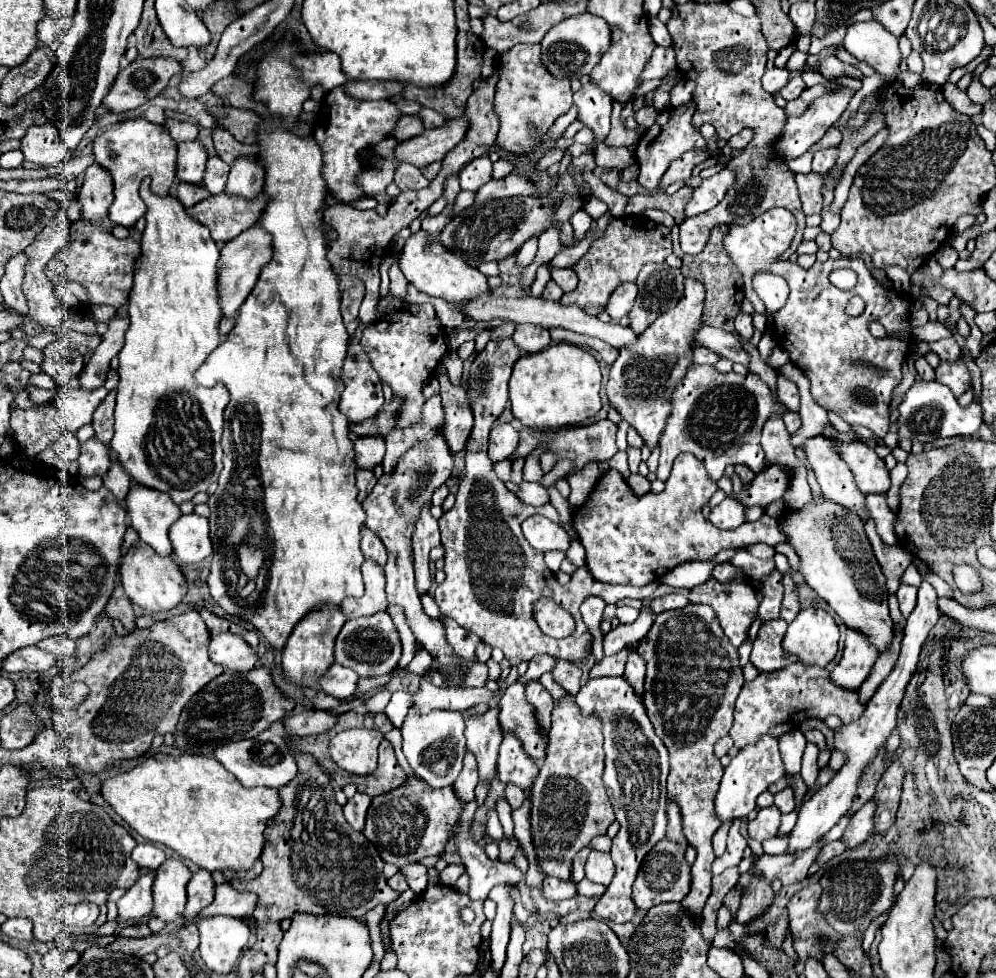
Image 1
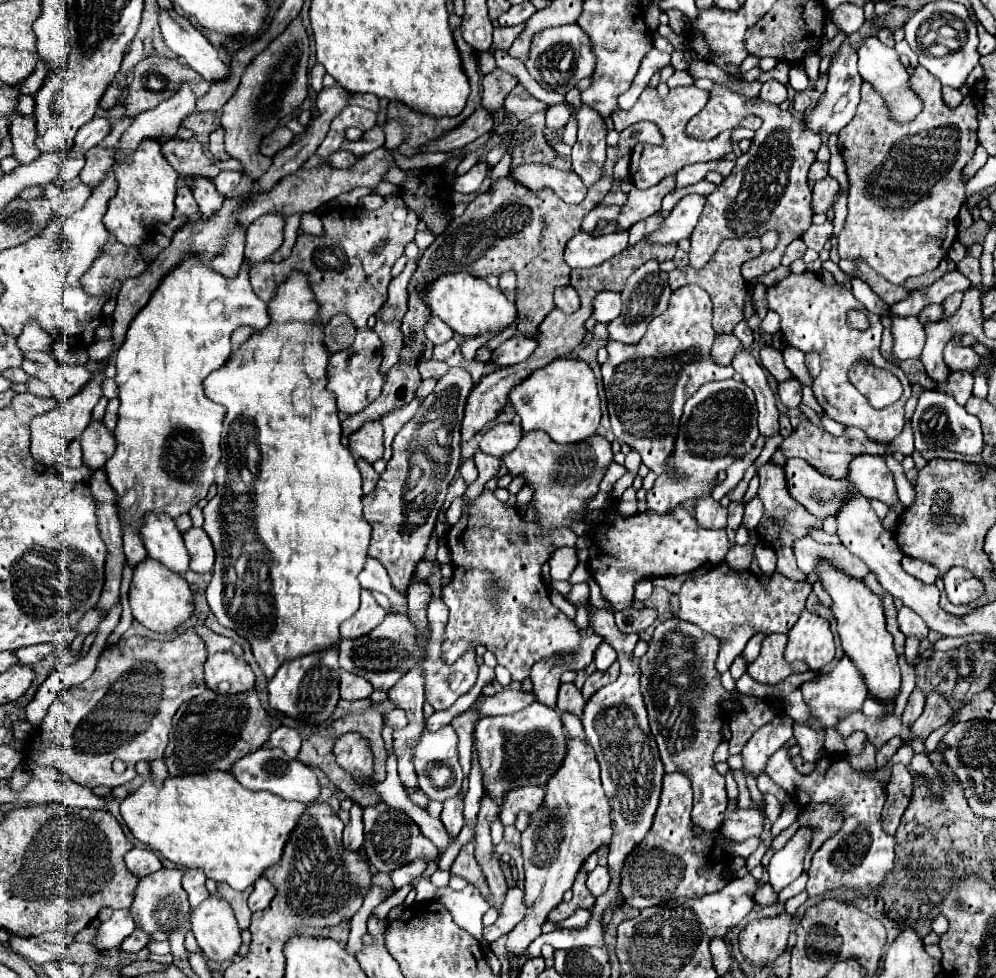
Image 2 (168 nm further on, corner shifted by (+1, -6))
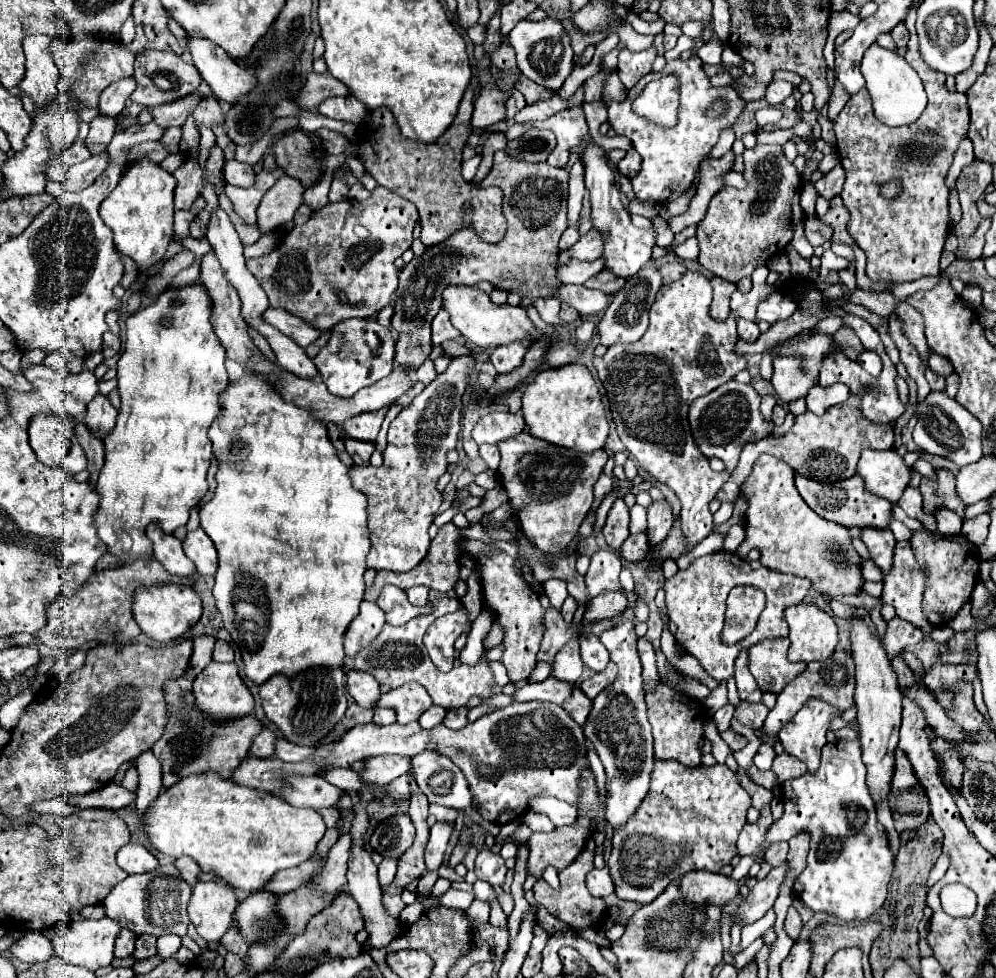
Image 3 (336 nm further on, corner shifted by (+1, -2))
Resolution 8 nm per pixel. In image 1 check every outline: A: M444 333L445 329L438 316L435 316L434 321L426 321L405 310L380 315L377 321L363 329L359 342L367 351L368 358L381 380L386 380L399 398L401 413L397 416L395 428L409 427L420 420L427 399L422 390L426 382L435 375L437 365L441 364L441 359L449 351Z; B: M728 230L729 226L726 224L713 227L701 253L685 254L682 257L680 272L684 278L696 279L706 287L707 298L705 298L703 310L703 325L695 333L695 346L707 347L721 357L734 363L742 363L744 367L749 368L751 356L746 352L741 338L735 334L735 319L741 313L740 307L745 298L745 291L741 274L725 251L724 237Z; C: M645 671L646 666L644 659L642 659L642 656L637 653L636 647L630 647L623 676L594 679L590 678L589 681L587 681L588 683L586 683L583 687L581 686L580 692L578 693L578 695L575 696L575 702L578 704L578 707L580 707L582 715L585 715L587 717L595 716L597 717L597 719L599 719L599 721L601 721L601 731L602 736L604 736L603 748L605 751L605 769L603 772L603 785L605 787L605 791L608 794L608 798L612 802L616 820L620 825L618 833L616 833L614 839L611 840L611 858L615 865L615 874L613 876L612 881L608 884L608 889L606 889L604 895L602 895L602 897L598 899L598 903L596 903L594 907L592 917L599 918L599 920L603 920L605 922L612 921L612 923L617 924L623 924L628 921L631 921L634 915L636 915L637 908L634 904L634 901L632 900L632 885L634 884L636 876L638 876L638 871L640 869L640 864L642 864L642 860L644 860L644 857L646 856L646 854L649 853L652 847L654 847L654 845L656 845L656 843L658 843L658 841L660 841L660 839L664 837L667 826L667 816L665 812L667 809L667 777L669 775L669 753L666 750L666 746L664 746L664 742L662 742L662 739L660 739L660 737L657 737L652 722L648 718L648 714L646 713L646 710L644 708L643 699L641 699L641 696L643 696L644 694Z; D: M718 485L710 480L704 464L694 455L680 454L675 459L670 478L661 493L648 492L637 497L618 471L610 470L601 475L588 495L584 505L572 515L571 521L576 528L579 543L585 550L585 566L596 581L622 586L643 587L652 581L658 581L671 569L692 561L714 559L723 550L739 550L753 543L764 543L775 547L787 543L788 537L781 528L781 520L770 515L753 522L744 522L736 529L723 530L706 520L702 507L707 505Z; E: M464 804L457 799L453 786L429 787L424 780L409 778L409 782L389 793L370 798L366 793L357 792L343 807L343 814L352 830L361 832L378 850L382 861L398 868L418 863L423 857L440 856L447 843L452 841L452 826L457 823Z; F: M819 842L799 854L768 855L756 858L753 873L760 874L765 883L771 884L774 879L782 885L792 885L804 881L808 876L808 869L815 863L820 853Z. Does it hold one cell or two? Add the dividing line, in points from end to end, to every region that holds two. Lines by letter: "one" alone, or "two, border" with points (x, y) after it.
A: one
B: two, border (703, 324), (719, 327), (734, 332)
C: two, border (623, 675), (631, 686), (640, 696)
D: one
E: two, border (372, 798), (365, 814), (362, 831)
F: one

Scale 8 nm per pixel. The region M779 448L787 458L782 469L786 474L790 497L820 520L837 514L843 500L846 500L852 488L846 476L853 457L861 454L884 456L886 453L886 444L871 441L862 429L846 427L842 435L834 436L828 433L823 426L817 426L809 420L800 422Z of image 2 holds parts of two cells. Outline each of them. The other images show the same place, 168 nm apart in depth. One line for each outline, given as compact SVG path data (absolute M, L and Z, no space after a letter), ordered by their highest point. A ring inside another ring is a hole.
M809 420L800 422L779 448L782 449L786 458L801 458L807 461L808 465L812 465L812 468L837 480L846 478L853 457L861 454L884 456L886 453L886 444L871 441L862 429L846 427L842 435L834 436L828 433L823 426L817 426Z
M787 458L782 469L790 497L820 520L837 514L852 488L847 478L828 477L801 458Z

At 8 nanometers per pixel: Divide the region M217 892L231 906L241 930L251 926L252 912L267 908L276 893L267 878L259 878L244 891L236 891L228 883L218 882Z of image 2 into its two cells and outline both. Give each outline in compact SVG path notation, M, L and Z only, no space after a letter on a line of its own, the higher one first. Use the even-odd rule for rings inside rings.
M259 878L254 883L254 889L248 897L248 907L251 912L262 911L271 903L275 888L267 878Z
M218 882L217 892L229 903L241 930L251 926L252 912L248 907L248 897L254 889L254 884L249 885L244 891L232 889L228 883Z

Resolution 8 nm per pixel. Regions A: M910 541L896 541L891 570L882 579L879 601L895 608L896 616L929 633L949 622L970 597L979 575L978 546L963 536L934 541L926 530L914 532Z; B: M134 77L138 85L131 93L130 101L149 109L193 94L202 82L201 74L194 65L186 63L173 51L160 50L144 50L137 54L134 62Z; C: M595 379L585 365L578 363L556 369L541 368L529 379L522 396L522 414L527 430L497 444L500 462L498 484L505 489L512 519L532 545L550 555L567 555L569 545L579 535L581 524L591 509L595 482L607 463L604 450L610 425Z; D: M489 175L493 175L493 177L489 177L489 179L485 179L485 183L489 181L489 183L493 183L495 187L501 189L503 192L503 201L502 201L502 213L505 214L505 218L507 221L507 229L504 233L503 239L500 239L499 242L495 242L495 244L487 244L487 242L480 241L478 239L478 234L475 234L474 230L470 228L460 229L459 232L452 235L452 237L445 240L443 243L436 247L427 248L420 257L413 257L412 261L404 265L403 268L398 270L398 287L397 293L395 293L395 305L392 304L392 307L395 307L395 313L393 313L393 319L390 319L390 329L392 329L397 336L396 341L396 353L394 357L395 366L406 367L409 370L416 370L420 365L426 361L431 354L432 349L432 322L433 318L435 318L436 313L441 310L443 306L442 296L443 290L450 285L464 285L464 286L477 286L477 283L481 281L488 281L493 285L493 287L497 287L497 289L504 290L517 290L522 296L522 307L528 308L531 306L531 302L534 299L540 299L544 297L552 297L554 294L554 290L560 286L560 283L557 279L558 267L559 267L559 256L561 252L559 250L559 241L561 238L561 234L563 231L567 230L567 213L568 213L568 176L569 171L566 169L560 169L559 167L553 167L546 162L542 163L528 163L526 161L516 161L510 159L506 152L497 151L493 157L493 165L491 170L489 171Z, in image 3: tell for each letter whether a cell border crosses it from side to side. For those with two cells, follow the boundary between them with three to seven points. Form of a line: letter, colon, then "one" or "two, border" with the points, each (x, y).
A: two, border (910, 541), (914, 559), (926, 575), (922, 590), (921, 612), (933, 628)
B: one
C: two, border (527, 429), (539, 438), (578, 452), (593, 452), (598, 448), (603, 449)
D: one

